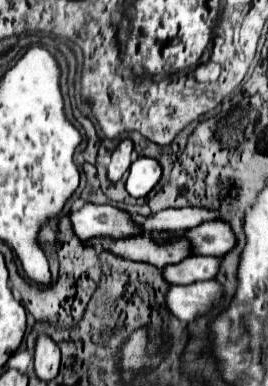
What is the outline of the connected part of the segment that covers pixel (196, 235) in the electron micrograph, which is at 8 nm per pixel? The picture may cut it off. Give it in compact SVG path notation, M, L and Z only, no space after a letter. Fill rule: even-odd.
M207 220L207 224L181 232L157 232L157 240L165 240L165 236L189 236L193 240L193 252L205 256L223 256L235 244L229 224L221 220Z

